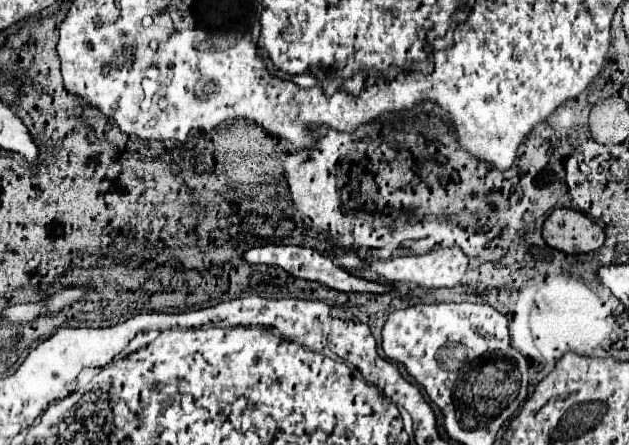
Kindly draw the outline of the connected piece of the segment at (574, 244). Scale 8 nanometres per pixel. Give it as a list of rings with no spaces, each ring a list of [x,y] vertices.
[[[554,209],[542,229],[544,241],[564,253],[590,253],[602,247],[604,229],[572,209]]]

